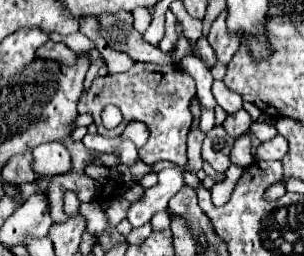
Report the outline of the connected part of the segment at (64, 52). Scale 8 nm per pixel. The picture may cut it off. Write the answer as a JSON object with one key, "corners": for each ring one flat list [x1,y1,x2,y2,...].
{"corners":[[45,43,39,51,37,51,37,57,43,57,43,59,55,59,55,61,61,61,61,63,75,63,77,59,77,53,73,53,69,47,65,47,63,43]]}

